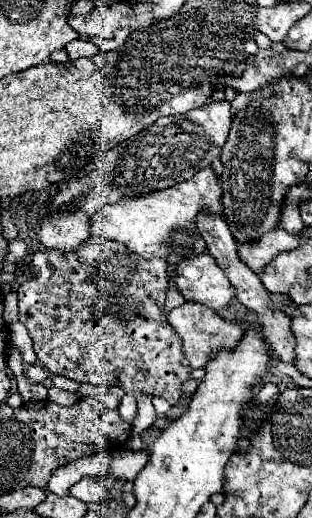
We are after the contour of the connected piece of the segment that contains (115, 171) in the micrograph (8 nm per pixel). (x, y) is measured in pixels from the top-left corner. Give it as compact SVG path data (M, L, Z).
M227 101L219 103L207 103L199 109L193 109L183 115L171 115L157 119L151 127L143 129L129 141L113 147L103 155L101 165L81 177L81 179L69 179L61 191L57 193L53 201L53 209L61 207L75 197L83 197L81 209L93 217L97 209L103 207L103 203L111 201L117 203L121 197L135 197L135 195L147 195L157 189L167 189L175 183L191 179L199 169L205 169L221 155L221 149L227 141L231 129L231 105Z

